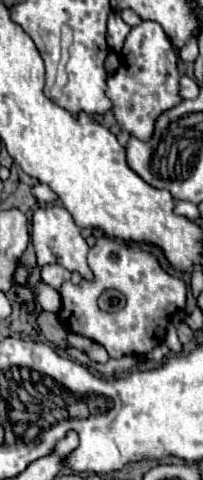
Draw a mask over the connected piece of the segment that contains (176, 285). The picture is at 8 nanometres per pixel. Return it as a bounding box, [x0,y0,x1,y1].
[58,237,186,359]

